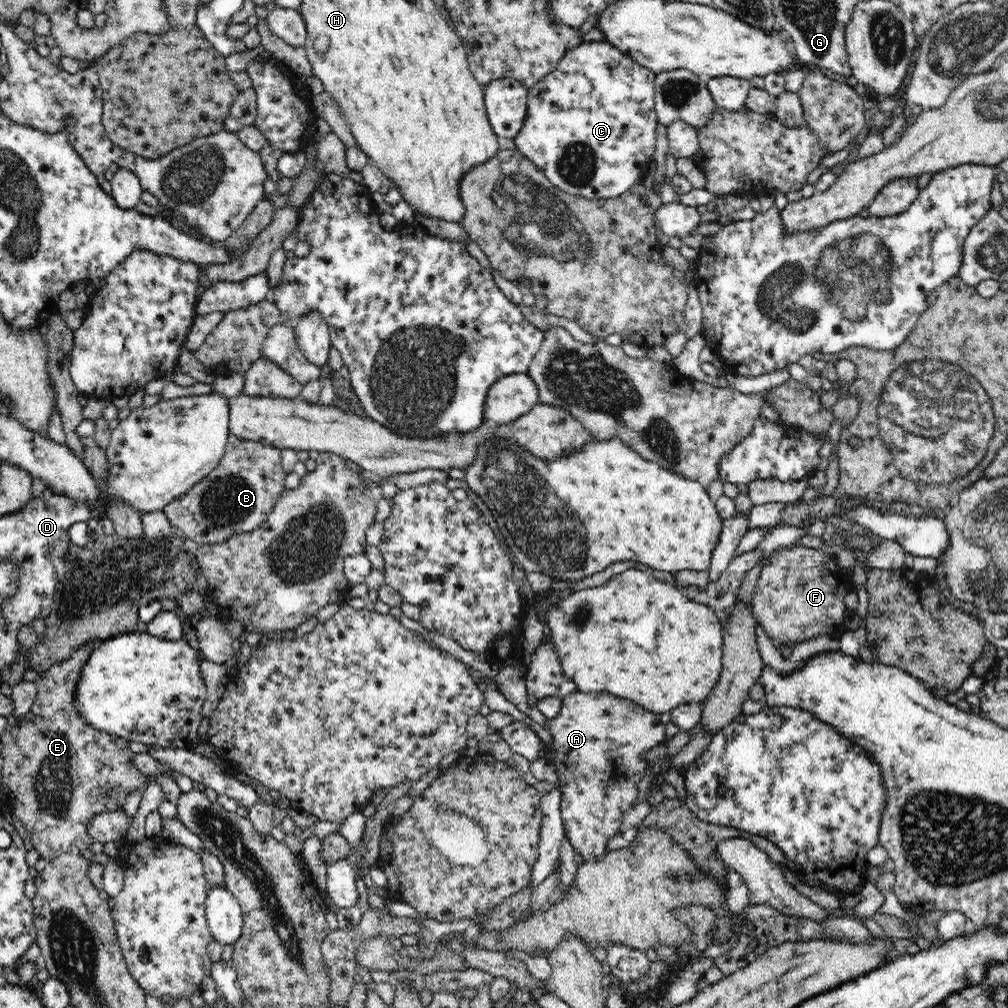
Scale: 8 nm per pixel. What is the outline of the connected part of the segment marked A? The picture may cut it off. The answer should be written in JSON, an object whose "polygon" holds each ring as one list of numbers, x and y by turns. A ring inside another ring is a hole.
{"polygon":[[578,690,564,697,560,712,548,720,546,729,552,735,551,748,554,749,552,764,556,766,561,780,554,786,562,795,561,815,565,835,572,844,573,850,583,856,584,862,602,858,608,841,616,834,620,834,624,812,638,804,638,790,632,790,632,783,628,784,628,781,630,779,638,786,640,779,649,771,651,766,644,758,654,746,666,743,668,739,665,728,666,725,660,721,659,715,630,700,606,692,584,693]]}

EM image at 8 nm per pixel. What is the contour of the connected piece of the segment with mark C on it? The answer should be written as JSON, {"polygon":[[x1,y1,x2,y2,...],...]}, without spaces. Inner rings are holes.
{"polygon":[[605,41,584,43,568,50,556,69,528,90,526,118,513,140,516,149,561,191,587,199,616,198,624,194,641,182,644,163,655,153,656,76]]}

